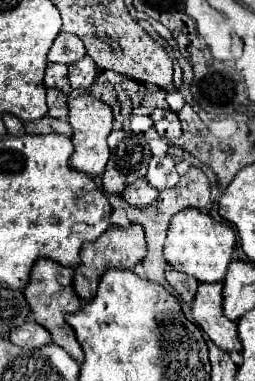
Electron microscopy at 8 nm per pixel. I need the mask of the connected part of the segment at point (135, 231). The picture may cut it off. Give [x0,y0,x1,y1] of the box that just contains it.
[73,224,147,302]

